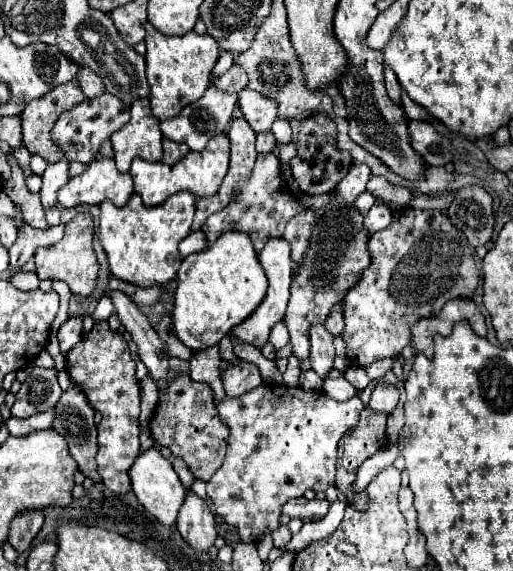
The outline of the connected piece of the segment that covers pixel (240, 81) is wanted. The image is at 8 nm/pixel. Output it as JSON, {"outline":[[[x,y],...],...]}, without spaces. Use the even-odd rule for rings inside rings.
{"outline":[[[232,64],[232,68],[226,70],[220,76],[212,76],[212,84],[218,90],[224,90],[224,92],[230,92],[230,94],[238,94],[240,90],[244,90],[246,84],[248,84],[246,80],[248,80],[248,76],[246,76],[246,72],[242,70],[240,64]]]}

